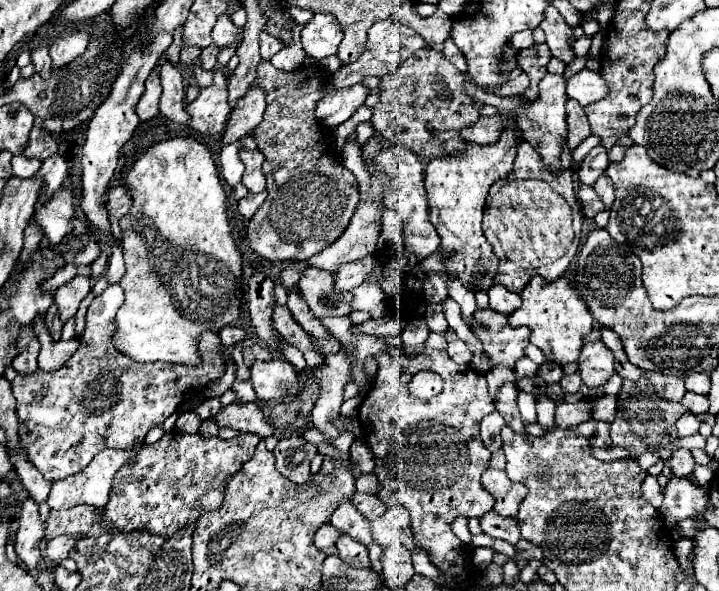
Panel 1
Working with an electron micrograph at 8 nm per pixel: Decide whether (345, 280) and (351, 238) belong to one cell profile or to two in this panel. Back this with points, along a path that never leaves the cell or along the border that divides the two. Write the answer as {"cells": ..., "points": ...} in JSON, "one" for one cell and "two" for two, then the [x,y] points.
{"cells":"two","points":[[335,274],[337,274],[337,272],[340,270],[340,267],[343,267],[346,263],[353,263],[365,259],[368,255],[375,254]]}

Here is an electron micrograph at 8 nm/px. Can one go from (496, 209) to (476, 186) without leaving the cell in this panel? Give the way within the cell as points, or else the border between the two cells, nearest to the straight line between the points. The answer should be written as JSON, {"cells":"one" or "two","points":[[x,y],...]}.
{"cells":"two","points":[[499,264],[498,258],[493,253],[492,245],[487,241],[483,232],[483,212],[492,185],[500,179],[506,179],[512,173],[517,150]]}

